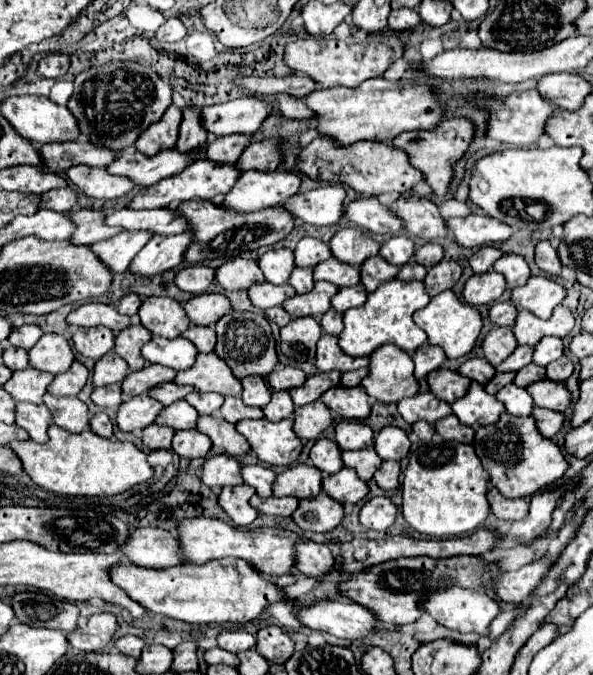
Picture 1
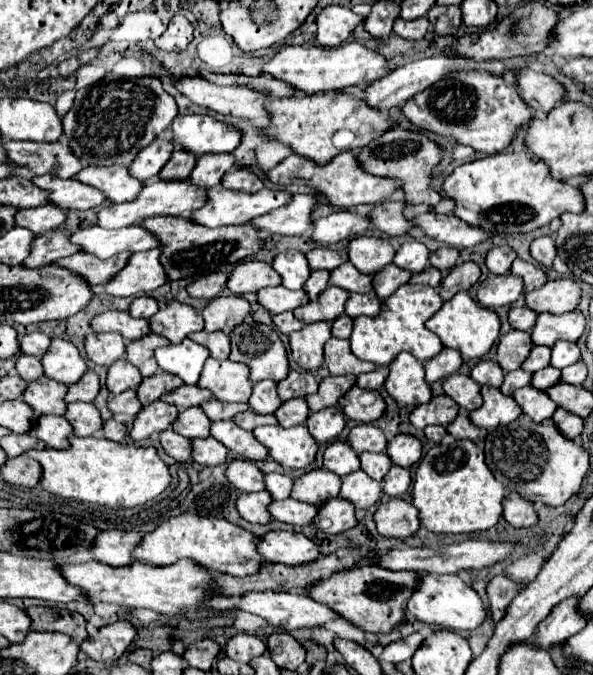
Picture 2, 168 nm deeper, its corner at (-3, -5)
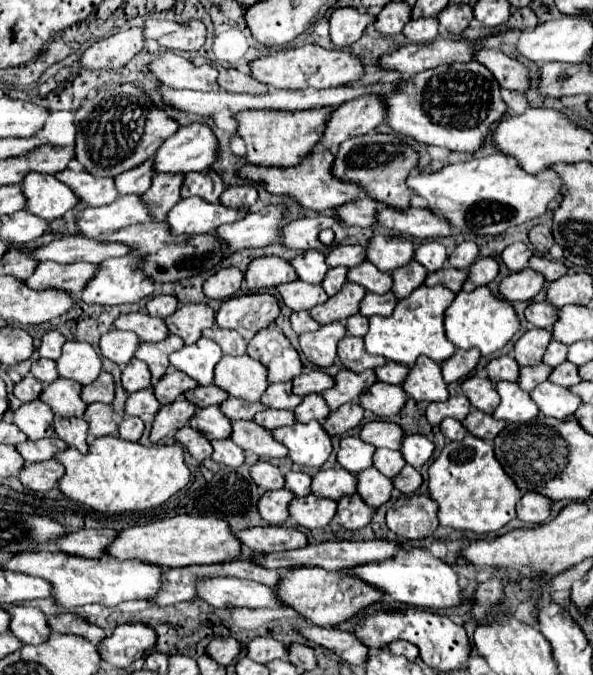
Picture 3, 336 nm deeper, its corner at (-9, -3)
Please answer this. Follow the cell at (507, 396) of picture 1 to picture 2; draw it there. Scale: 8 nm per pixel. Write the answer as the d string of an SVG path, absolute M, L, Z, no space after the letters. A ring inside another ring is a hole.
M524 386L512 394L516 404L522 408L522 414L530 416L534 422L546 420L552 416L552 412L558 408L556 402L548 400L548 396L542 390L536 390L534 386Z

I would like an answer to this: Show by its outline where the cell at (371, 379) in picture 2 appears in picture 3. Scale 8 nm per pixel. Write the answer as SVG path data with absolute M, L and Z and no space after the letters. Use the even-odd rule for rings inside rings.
M388 362L386 366L376 368L374 372L376 372L376 376L378 376L378 380L380 380L380 382L388 382L388 384L402 384L402 382L406 380L406 376L408 376L408 370L410 370L410 368L406 368L406 366L402 366L402 364Z

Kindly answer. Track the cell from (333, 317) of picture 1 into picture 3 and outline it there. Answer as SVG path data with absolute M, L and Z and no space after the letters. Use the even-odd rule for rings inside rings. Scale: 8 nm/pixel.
M354 314L346 320L346 330L350 336L366 336L368 332L368 318L362 314Z

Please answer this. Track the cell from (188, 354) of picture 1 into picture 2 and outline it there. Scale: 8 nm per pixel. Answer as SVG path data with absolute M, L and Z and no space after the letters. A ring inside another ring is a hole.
M184 338L180 344L156 348L154 356L164 372L180 376L186 384L196 384L210 352L208 348Z

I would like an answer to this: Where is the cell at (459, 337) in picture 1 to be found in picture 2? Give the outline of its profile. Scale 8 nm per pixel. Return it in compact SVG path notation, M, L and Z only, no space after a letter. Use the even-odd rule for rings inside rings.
M458 292L452 300L442 304L442 308L426 322L426 328L432 330L442 340L444 346L458 350L462 354L462 360L468 362L468 360L488 354L488 350L498 338L500 320L494 310L480 306L476 300L468 296L468 292Z

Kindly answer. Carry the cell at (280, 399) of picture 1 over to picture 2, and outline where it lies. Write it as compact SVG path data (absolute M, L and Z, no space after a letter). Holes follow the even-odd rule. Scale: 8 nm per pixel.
M304 398L300 400L286 400L280 404L280 408L274 412L274 416L278 418L278 424L282 428L290 428L296 424L302 424L308 418L308 404Z

